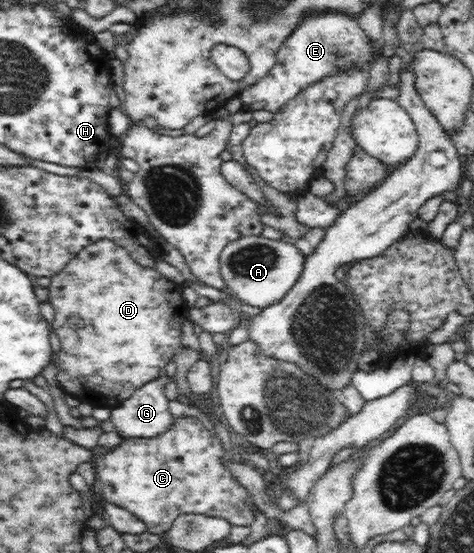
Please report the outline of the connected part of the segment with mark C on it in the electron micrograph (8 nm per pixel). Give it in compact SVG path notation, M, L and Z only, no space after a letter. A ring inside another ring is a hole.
M182 415L177 417L175 423L172 423L166 431L162 431L162 433L158 433L154 437L123 438L114 449L106 451L105 454L102 454L102 457L96 458L92 463L95 470L95 477L100 481L100 485L102 485L102 497L104 497L104 501L126 509L126 511L129 511L146 524L148 532L159 535L164 531L168 531L172 527L174 520L182 514L202 514L204 516L222 518L222 520L228 521L231 526L250 527L252 525L255 521L255 515L248 505L248 500L251 499L250 492L240 485L240 482L232 475L232 472L223 464L223 461L227 461L228 458L228 451L223 448L222 440L218 438L217 433L210 432L206 428L206 425L198 420L198 418Z

